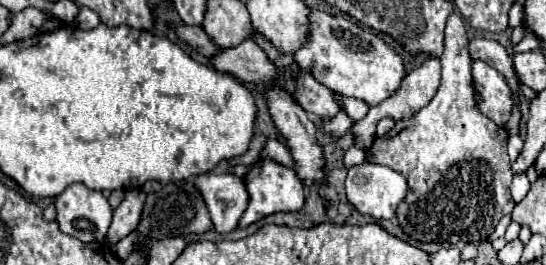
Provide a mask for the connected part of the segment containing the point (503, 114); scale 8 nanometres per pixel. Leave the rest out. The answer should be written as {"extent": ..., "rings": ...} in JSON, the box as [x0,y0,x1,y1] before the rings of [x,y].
{"extent":[472,60,514,126],"rings":[[[480,60],[472,64],[472,76],[474,76],[476,92],[482,98],[480,112],[484,112],[496,124],[506,126],[510,122],[512,106],[514,106],[514,94],[506,78],[500,72],[496,72],[492,66]]]}

